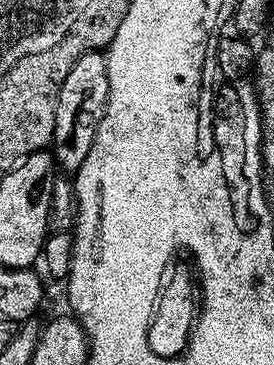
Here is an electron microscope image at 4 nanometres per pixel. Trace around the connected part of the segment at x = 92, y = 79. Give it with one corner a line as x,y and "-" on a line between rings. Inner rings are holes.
87,51
85,55
78,57
74,69
66,73
66,81
62,81
62,89
58,93
56,124
50,144
56,166
61,172
75,173
82,161
86,161
108,104
109,89
108,61
100,51

